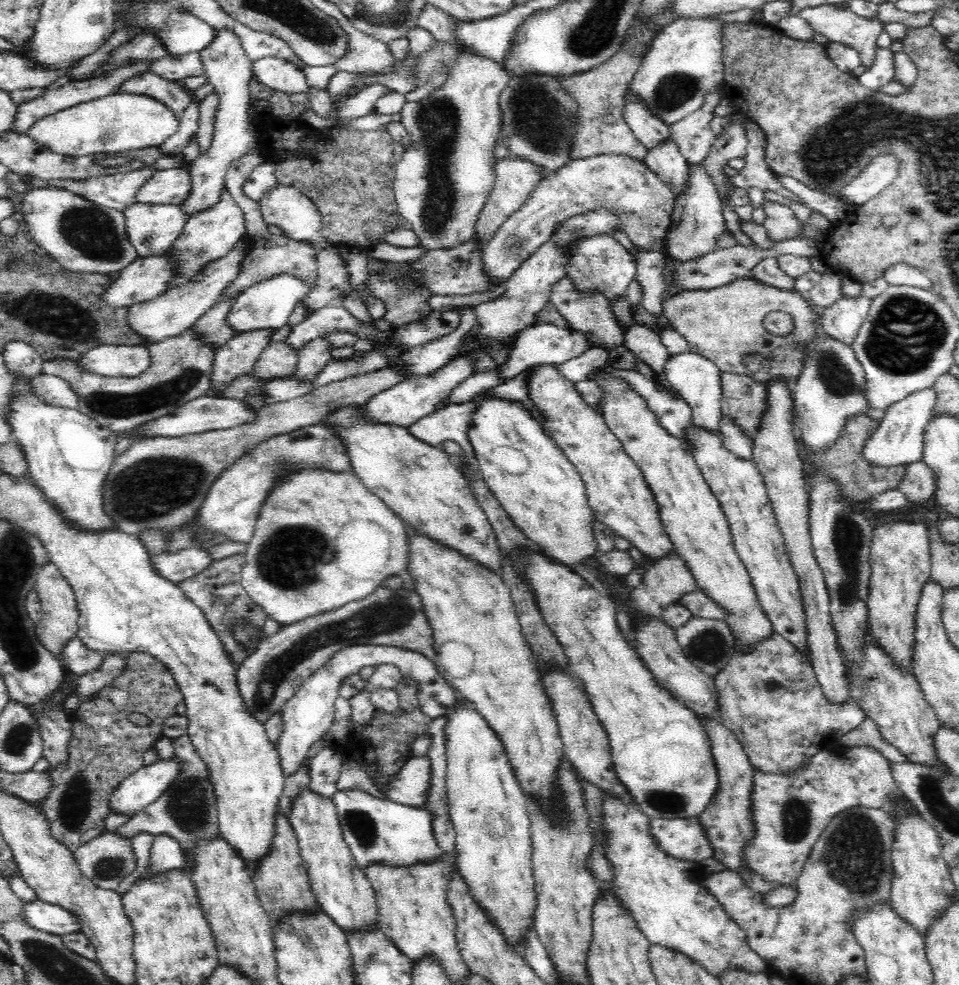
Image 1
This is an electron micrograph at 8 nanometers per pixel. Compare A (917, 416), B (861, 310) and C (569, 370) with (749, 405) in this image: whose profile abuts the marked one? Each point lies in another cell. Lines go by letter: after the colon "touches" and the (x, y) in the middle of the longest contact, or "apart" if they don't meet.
A: apart
B: apart
C: apart

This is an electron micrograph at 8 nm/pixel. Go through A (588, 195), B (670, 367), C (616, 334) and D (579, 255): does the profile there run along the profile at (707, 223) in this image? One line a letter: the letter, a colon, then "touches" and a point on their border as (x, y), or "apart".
A: touches (665, 233)
B: apart
C: apart
D: apart

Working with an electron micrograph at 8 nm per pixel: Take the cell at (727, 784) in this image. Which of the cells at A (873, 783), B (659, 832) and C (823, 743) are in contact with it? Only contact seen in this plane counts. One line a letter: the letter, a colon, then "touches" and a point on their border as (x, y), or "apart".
A: touches (753, 820)
B: touches (705, 836)
C: touches (739, 743)

